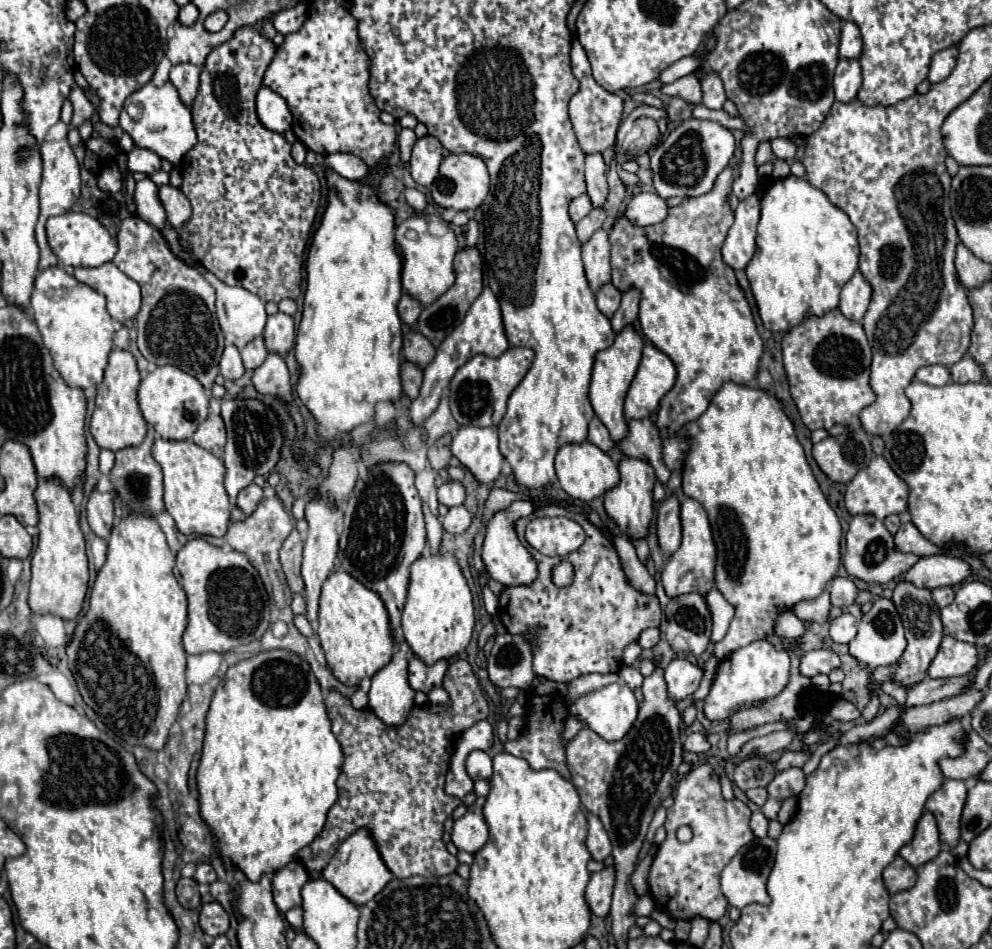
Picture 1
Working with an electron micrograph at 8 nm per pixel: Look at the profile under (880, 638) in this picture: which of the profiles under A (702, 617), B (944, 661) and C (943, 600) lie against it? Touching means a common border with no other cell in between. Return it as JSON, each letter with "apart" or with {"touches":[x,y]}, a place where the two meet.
{"A":"apart","B":"apart","C":"apart"}

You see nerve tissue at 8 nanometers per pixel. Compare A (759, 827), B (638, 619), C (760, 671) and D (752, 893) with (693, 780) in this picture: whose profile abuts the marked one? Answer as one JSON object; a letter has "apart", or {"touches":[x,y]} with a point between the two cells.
{"A":{"touches":[749,824]},"B":"apart","C":"apart","D":{"touches":[724,867]}}

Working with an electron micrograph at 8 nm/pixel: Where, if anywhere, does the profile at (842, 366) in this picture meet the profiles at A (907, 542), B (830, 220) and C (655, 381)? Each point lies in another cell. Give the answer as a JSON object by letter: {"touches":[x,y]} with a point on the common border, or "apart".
{"A":"apart","B":{"touches":[808,317]},"C":"apart"}

